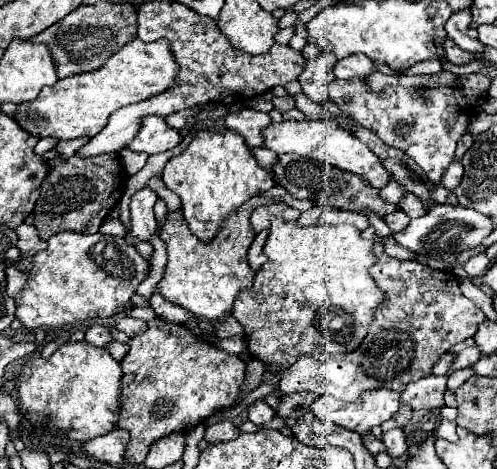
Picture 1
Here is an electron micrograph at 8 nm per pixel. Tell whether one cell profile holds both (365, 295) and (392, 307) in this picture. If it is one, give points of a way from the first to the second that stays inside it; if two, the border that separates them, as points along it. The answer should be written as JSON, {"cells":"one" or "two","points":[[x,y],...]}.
{"cells":"two","points":[[369,327],[374,318],[373,310],[378,305],[381,305],[382,301],[385,301],[383,291],[374,283],[373,277],[369,274],[370,268]]}

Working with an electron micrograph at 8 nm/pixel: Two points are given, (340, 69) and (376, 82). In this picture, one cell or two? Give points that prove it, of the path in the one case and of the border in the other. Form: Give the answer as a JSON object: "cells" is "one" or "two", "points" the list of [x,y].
{"cells":"two","points":[[364,77],[369,76],[370,74],[373,74],[376,71]]}

